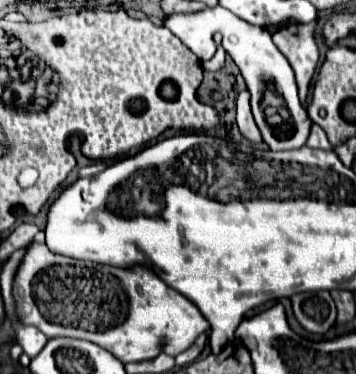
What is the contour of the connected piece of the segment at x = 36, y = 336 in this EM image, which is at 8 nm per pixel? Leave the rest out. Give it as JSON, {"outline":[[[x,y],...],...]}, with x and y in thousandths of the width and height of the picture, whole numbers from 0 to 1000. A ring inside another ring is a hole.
{"outline":[[[62,877],[62,888],[51,888],[51,920],[84,957],[101,957],[129,925],[129,914],[135,904],[118,898],[118,888],[107,888],[101,877]]]}

